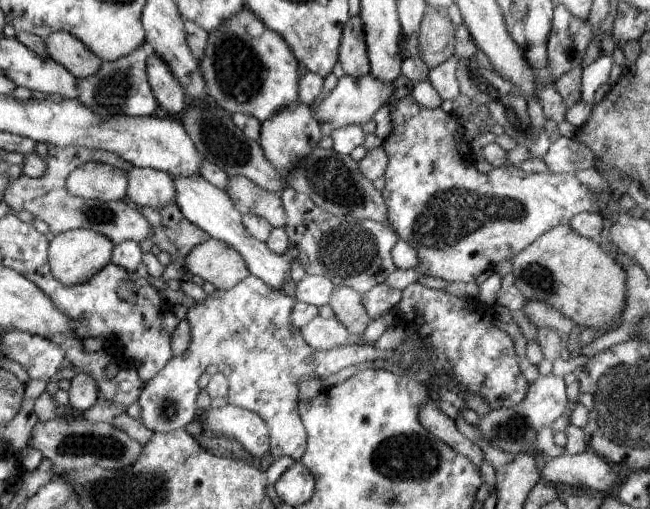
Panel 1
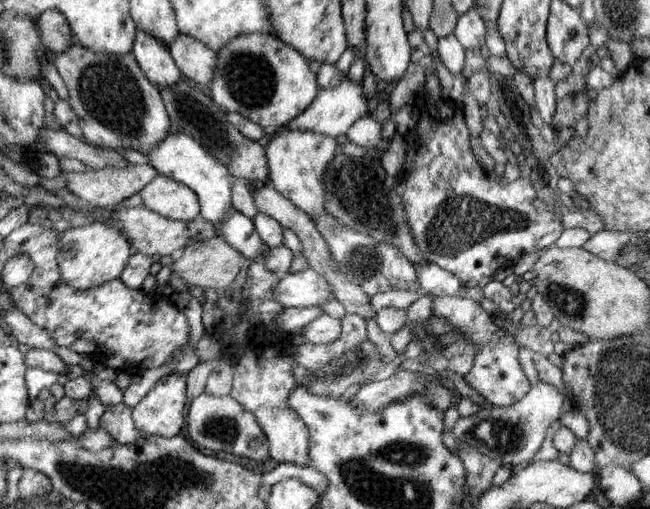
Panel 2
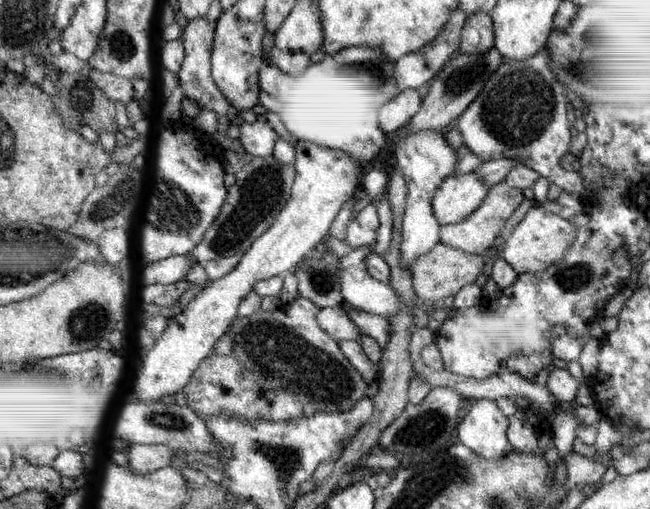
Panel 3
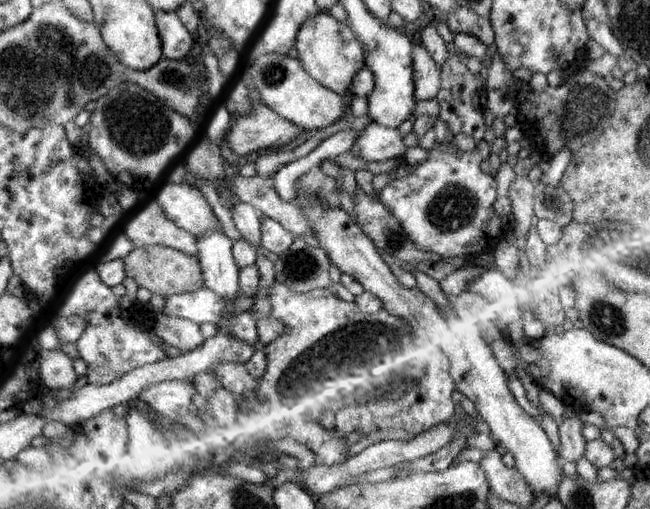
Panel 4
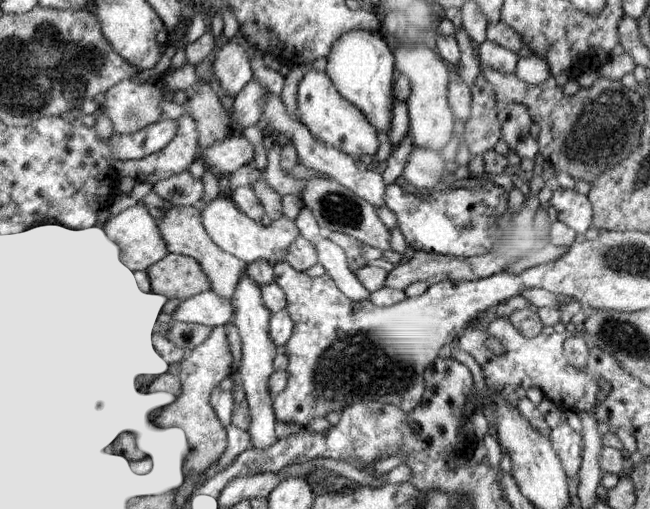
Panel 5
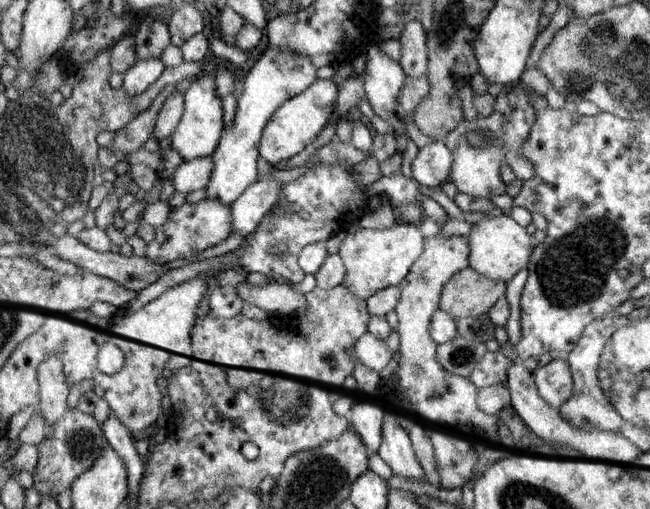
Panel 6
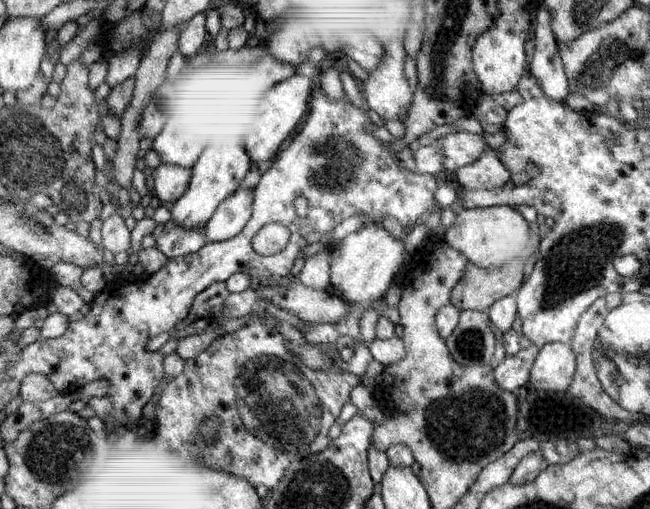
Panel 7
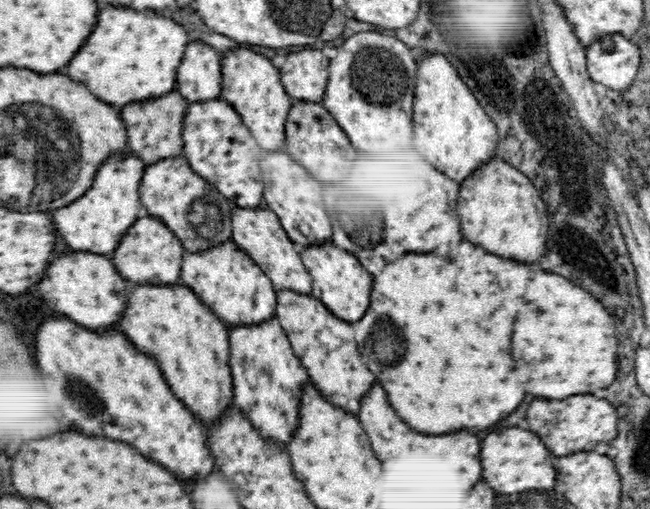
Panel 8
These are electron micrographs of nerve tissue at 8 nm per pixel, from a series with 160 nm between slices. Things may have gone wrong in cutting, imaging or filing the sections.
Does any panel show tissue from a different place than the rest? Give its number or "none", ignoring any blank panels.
8

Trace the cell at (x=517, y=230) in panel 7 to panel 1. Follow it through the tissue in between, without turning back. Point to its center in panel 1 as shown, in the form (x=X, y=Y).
(x=75, y=256)

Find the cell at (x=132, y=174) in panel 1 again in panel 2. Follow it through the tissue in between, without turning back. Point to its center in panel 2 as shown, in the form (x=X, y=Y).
(x=171, y=198)

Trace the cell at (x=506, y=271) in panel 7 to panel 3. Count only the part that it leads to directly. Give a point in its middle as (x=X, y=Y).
(x=440, y=273)

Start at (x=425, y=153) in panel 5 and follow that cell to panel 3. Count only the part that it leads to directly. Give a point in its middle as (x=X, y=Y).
(x=257, y=139)

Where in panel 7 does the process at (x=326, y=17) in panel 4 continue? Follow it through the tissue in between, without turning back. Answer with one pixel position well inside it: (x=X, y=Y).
(x=222, y=165)

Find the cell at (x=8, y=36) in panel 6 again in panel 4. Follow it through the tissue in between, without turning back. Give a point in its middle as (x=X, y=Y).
(x=534, y=29)

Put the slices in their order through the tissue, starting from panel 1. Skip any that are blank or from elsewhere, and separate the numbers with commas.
1, 2, 3, 4, 5, 6, 7

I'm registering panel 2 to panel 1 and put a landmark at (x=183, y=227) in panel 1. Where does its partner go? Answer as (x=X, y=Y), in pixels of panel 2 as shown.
(x=188, y=229)

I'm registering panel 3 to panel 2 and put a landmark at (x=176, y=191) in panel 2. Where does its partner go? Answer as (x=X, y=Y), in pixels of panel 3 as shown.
(x=471, y=185)

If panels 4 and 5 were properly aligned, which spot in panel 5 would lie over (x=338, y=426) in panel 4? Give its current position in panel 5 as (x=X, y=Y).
(x=340, y=426)

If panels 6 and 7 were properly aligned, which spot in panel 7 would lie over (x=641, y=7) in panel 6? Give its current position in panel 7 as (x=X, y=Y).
(x=637, y=14)

